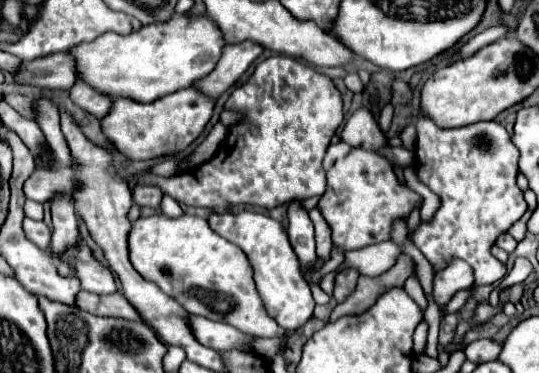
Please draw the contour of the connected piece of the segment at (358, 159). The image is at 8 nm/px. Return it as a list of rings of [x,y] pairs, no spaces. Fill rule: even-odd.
[[[353,150],[345,160],[339,160],[335,168],[327,172],[327,190],[319,200],[319,208],[333,230],[333,244],[343,250],[389,240],[391,222],[407,216],[415,204],[421,204],[421,196],[407,186],[401,186],[393,166],[371,150]]]

